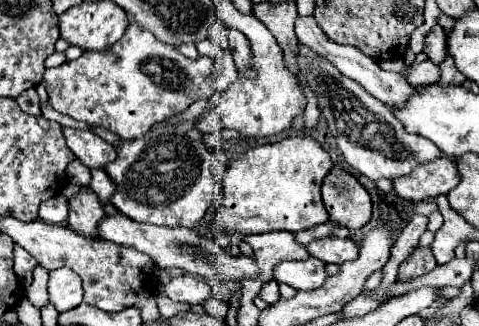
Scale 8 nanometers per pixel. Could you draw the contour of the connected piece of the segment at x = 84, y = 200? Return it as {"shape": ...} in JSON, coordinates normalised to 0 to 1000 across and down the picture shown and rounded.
{"shape":[[[167,589],[142,620],[146,620],[142,699],[175,730],[209,730],[205,681],[213,681],[221,656],[205,620],[205,601],[196,589]]]}

